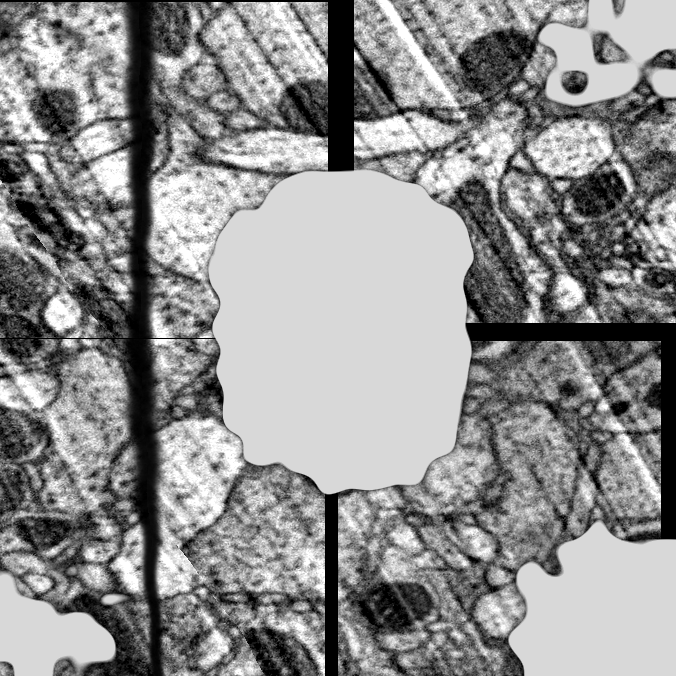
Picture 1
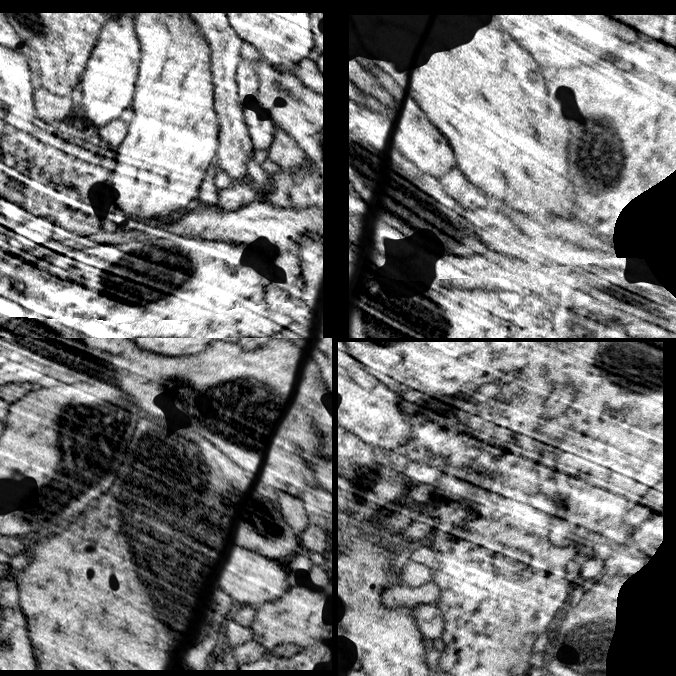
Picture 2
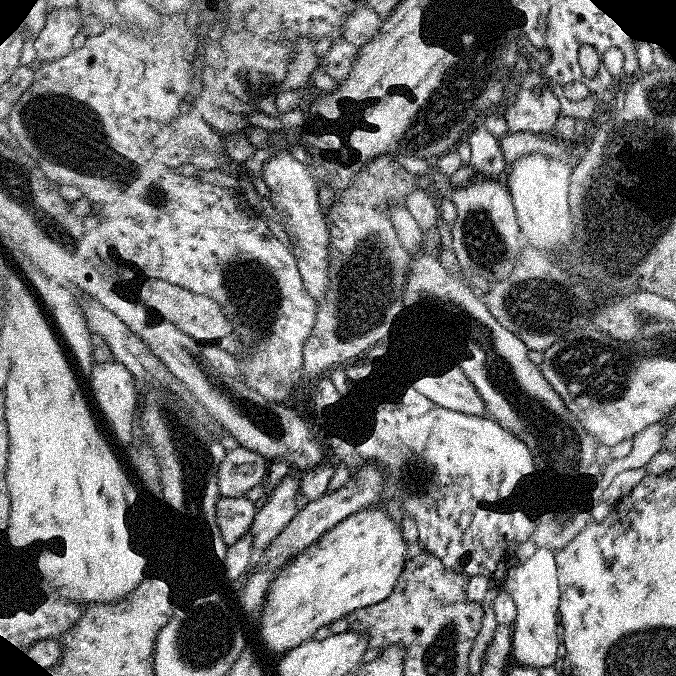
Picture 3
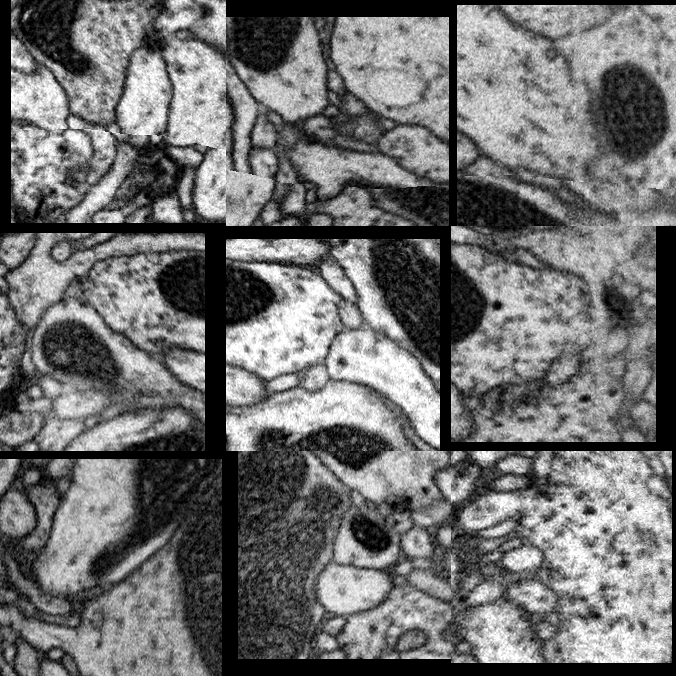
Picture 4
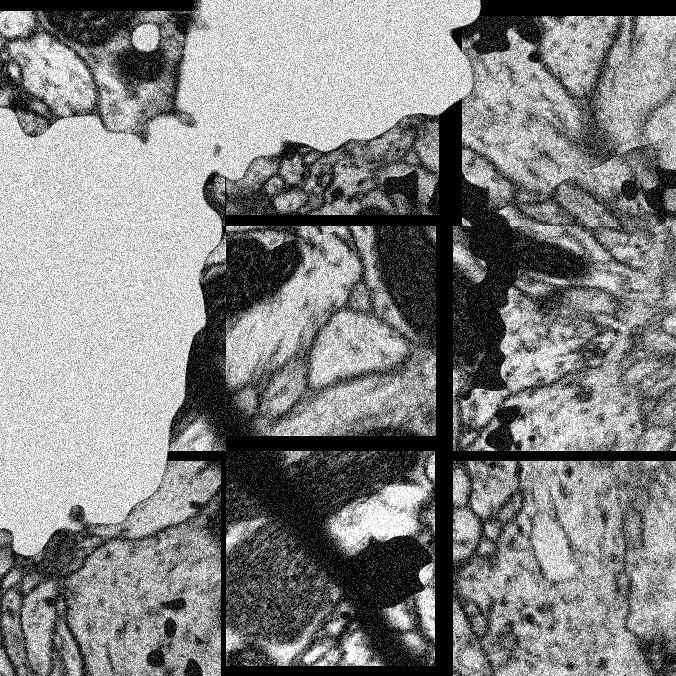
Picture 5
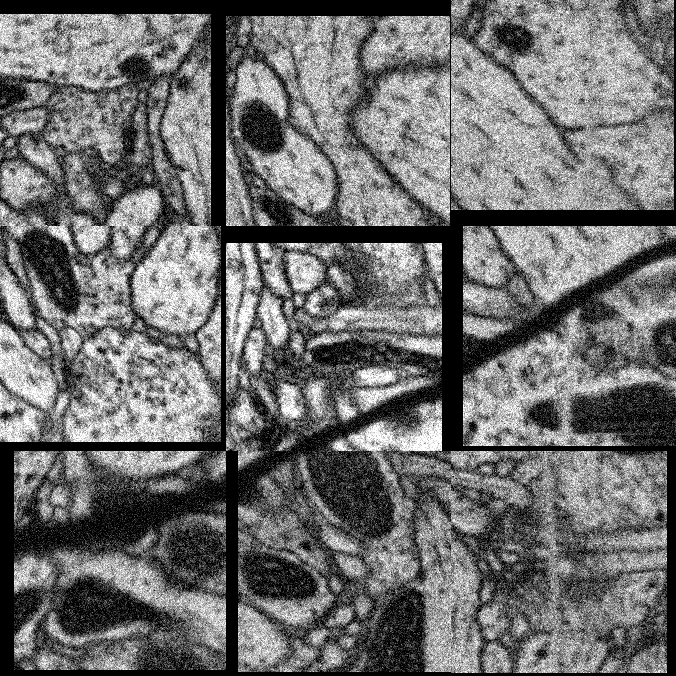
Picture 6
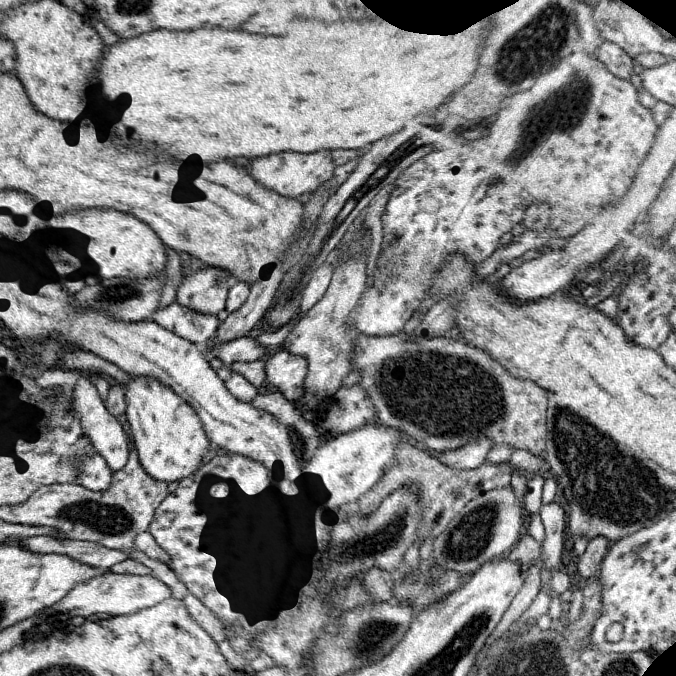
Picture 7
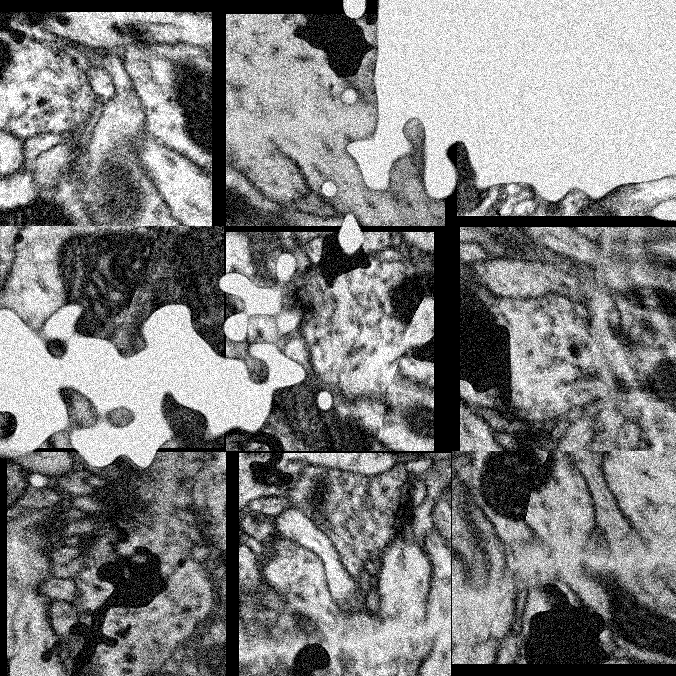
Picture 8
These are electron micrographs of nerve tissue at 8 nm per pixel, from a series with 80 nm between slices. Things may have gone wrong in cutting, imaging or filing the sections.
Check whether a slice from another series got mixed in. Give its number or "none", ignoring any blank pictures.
1

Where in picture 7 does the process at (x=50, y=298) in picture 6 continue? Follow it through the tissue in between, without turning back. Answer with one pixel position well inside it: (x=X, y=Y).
(x=114, y=516)

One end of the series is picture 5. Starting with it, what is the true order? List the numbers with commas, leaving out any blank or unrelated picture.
5, 4, 2, 8, 3, 6, 7

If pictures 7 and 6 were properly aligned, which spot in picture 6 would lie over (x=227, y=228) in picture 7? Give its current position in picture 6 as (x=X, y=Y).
(x=371, y=248)

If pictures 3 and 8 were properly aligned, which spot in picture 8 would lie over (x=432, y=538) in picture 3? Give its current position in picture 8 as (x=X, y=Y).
(x=381, y=267)

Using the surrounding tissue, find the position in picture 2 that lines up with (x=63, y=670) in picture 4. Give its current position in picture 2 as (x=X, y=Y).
(x=3, y=603)

